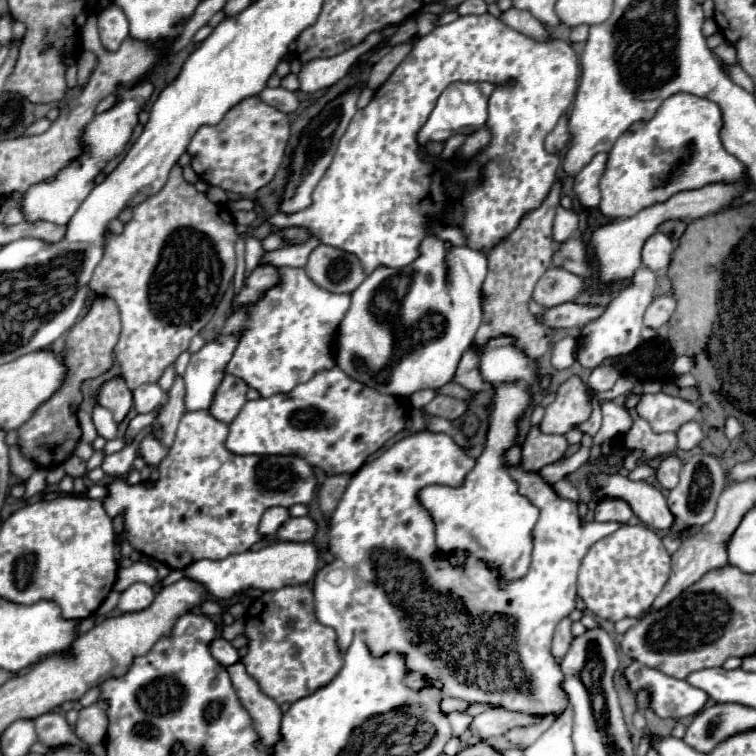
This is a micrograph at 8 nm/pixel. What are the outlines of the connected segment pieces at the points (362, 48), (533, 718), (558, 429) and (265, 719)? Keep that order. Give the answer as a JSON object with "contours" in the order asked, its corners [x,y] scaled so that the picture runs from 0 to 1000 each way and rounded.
{"contours":[[[[513,34],[505,42],[489,45],[479,58],[474,58],[471,63],[463,63],[447,74],[439,77],[418,77],[413,82],[407,82],[399,95],[394,98],[397,103],[397,119],[399,122],[418,122],[423,116],[434,116],[439,111],[444,111],[450,103],[458,101],[460,90],[481,71],[487,69],[492,61],[497,61],[503,56],[505,48],[516,48],[524,42],[524,34]]],[[[643,937],[638,944],[627,947],[622,963],[627,971],[638,979],[669,971],[672,966],[683,960],[706,960],[717,955],[717,947],[712,944],[693,944],[693,942],[677,942],[669,937]]],[[[757,497],[738,513],[738,524],[730,534],[722,537],[714,569],[720,574],[749,574],[759,563],[775,558],[783,548],[780,516],[772,505],[765,505],[765,497]]],[[[320,876],[304,878],[304,881],[299,881],[299,886],[304,892],[307,907],[310,907],[320,934],[331,942],[331,947],[336,952],[336,963],[341,966],[347,984],[362,987],[365,979],[370,979],[373,942],[370,942],[368,931],[344,913],[341,902],[325,889],[325,881]]]]}

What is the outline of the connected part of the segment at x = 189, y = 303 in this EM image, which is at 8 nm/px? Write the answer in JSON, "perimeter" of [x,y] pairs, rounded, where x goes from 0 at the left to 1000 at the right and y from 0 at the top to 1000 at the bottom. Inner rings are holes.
{"perimeter":[[[238,220],[228,222],[220,246],[209,257],[177,275],[175,291],[164,299],[159,312],[143,312],[138,341],[127,352],[116,378],[132,392],[148,394],[159,410],[161,439],[151,460],[151,471],[172,513],[183,513],[193,505],[209,505],[220,484],[249,463],[251,450],[283,418],[286,402],[304,381],[312,357],[312,315],[315,310],[310,304],[304,278],[278,267],[272,257],[259,254],[259,249],[241,235]]]}

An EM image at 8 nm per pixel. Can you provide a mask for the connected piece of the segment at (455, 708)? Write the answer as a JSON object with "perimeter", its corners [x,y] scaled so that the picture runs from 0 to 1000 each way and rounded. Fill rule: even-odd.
{"perimeter":[[[590,923],[590,926],[585,926],[585,931],[582,931],[585,942],[590,942],[590,944],[595,944],[595,942],[614,942],[614,939],[619,939],[622,934],[624,934],[622,929],[606,926],[606,923]]]}

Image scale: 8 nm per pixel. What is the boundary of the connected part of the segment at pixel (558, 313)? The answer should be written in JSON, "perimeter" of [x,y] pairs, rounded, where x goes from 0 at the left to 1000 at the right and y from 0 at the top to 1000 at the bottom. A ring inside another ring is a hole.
{"perimeter":[[[746,399],[735,407],[722,410],[714,426],[725,429],[728,434],[772,434],[778,426],[788,423],[799,415],[796,402],[767,402],[767,399]]]}

